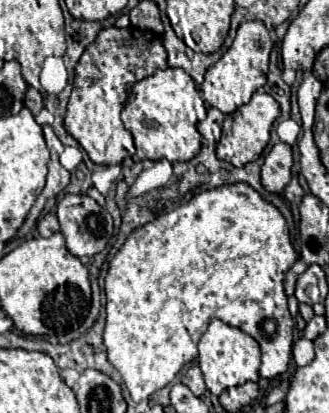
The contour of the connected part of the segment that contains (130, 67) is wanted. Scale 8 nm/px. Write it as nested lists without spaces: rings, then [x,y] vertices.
[[[134,26],[102,28],[96,40],[84,50],[74,70],[64,128],[78,140],[94,164],[120,164],[126,156],[136,152],[132,134],[122,126],[120,120],[124,96],[128,96],[138,80],[144,80],[166,66],[168,54],[162,38],[158,38],[154,32],[138,30]]]

